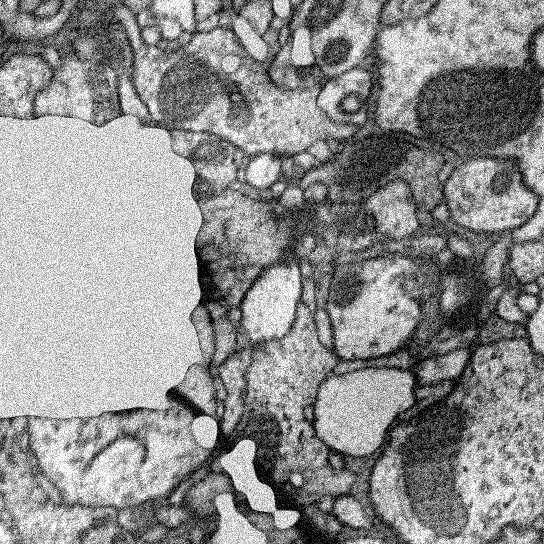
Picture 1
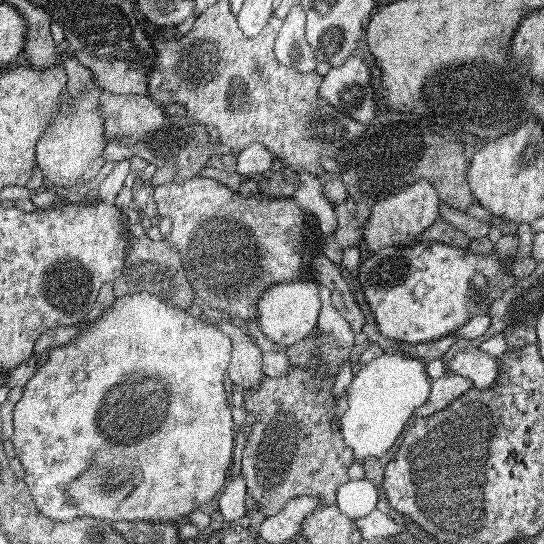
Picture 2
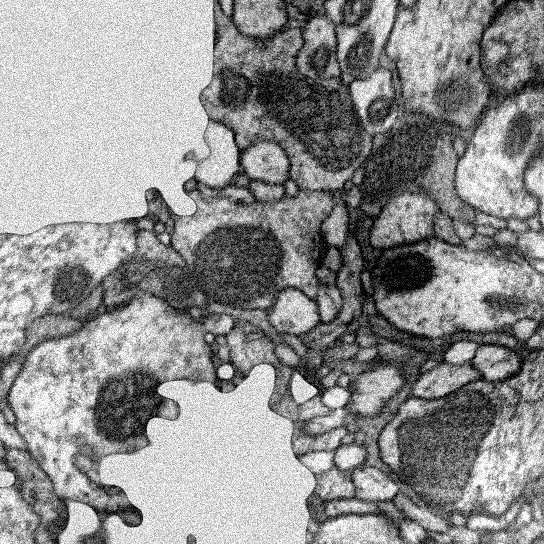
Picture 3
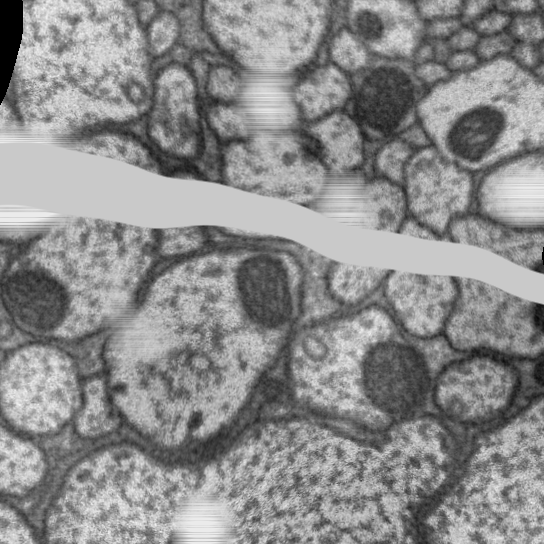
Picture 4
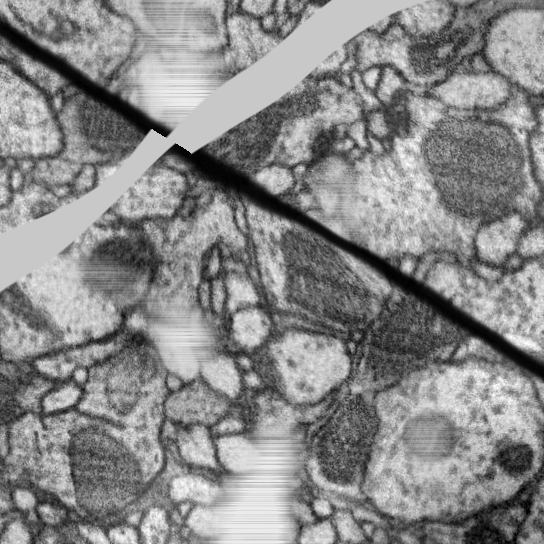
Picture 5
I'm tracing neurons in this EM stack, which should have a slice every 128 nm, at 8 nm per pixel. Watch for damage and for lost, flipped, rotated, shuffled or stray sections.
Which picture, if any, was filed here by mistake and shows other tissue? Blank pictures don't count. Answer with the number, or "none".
4

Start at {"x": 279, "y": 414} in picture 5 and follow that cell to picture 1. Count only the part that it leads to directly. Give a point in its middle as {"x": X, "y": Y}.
{"x": 227, "y": 335}

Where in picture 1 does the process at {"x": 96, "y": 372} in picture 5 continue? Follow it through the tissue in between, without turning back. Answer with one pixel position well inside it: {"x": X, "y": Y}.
{"x": 427, "y": 396}

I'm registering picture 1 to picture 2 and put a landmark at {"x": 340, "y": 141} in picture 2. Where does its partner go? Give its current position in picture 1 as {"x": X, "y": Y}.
{"x": 342, "y": 141}

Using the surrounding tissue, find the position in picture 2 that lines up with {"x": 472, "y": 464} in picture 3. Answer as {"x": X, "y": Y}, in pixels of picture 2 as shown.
{"x": 495, "y": 479}

